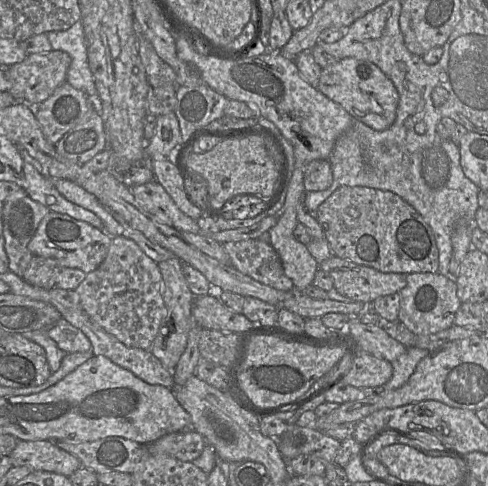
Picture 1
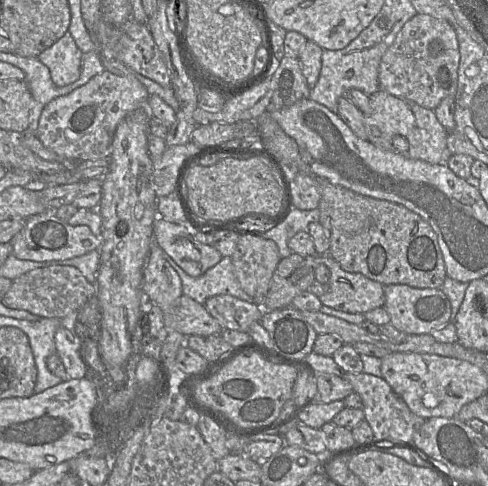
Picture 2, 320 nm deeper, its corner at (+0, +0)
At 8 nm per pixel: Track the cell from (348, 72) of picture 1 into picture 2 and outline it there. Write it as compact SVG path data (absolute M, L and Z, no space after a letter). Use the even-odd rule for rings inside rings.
M379 89L370 97L371 114L365 115L368 140L379 148L400 153L408 158L431 164L445 164L452 154L448 151L448 132L433 109L403 99Z

